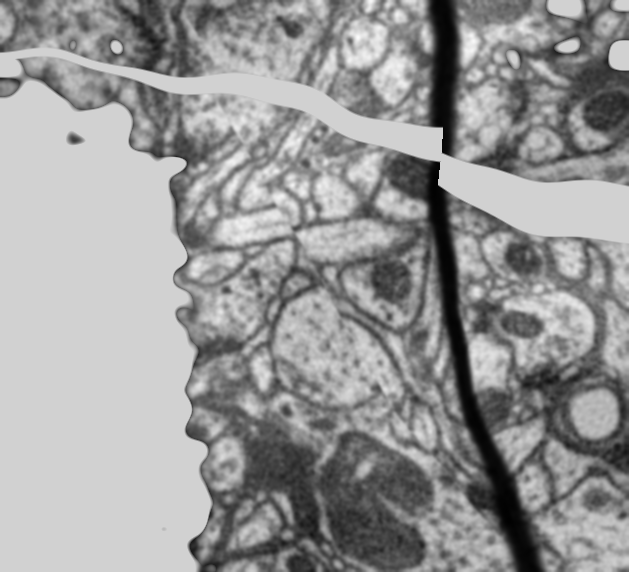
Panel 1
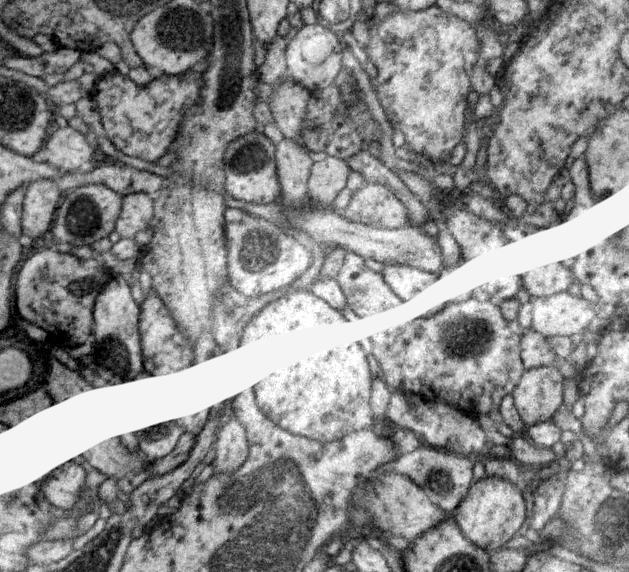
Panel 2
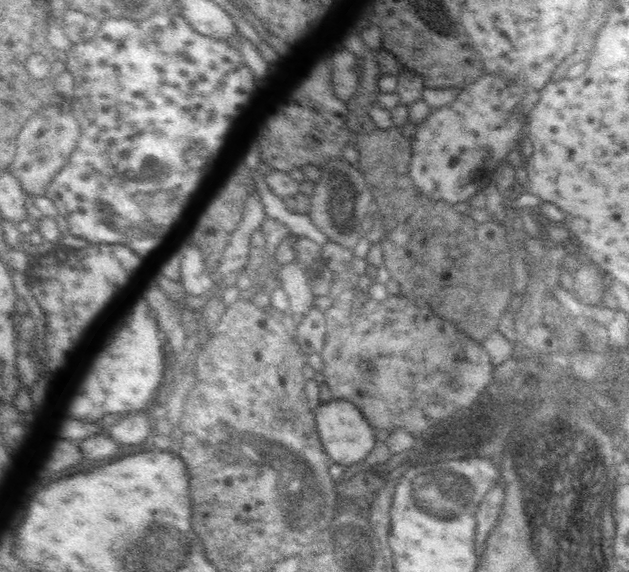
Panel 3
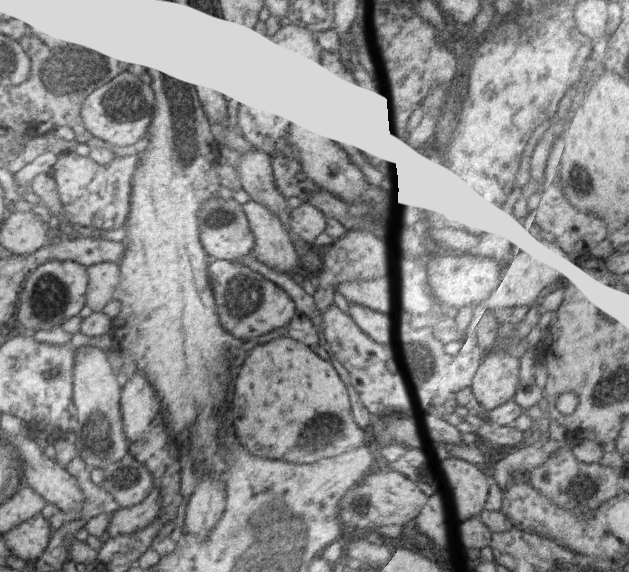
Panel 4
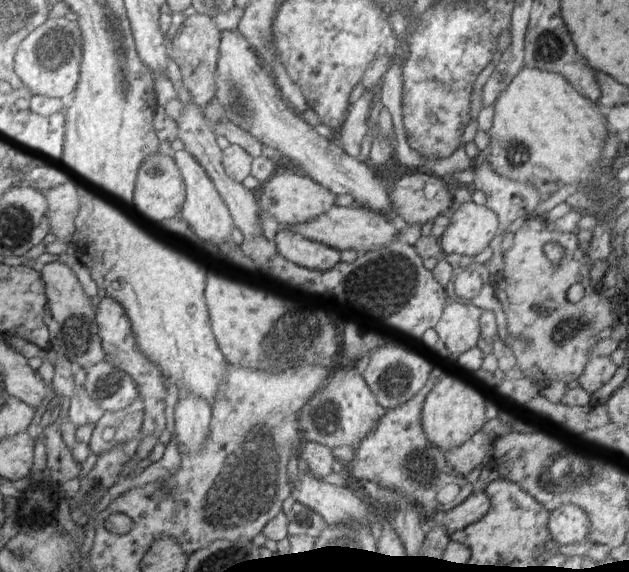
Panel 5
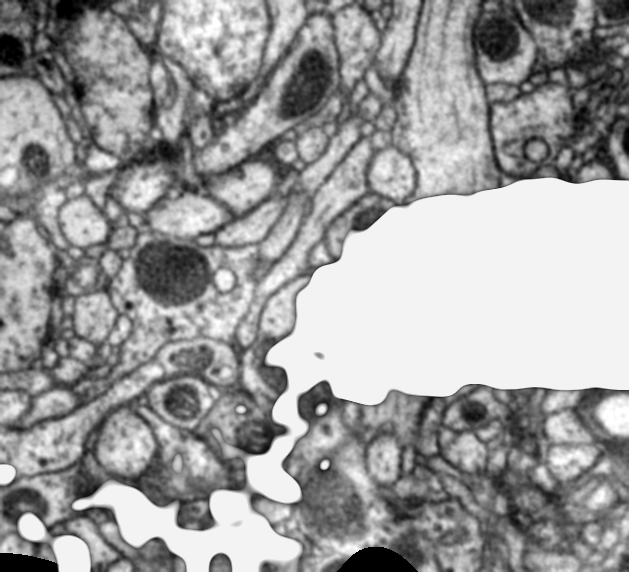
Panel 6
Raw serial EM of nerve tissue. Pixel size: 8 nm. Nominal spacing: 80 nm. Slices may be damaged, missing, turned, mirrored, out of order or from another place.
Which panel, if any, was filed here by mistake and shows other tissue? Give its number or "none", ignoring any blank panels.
3

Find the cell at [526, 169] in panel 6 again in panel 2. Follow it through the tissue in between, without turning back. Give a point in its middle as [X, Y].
[142, 121]

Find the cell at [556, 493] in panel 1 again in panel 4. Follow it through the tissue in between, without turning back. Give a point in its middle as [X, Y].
[27, 503]

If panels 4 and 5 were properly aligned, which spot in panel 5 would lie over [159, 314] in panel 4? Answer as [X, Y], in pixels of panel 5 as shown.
[123, 236]

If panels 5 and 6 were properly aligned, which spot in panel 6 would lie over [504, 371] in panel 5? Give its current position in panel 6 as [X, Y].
[49, 360]

